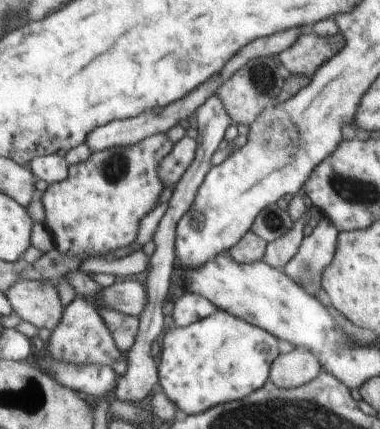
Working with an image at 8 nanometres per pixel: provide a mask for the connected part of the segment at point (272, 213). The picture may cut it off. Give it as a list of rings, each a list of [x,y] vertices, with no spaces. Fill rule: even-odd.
[[[275,203],[269,205],[256,216],[251,232],[254,232],[256,236],[262,238],[266,243],[270,243],[290,232],[293,222],[289,213],[282,210]]]

